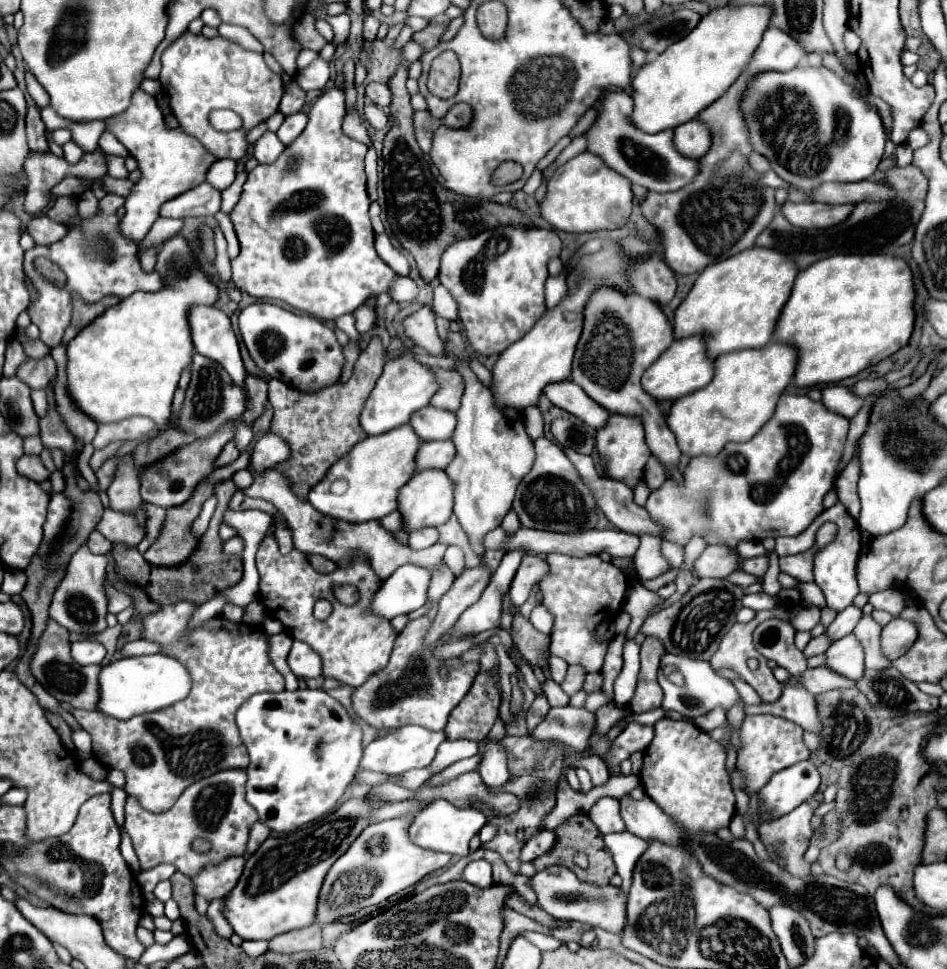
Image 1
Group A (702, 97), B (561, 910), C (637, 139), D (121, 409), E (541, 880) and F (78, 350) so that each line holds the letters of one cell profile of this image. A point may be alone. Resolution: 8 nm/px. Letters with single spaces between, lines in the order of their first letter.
A
B E
C
D F

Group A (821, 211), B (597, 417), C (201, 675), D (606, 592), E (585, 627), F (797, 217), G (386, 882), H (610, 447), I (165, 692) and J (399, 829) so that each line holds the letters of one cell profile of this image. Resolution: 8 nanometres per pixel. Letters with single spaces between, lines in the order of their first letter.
A F
B
C
D E
G J
H
I

